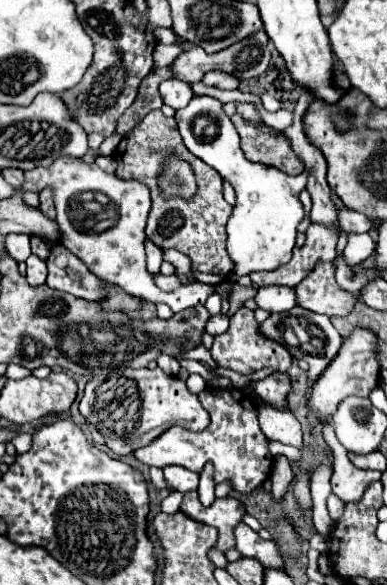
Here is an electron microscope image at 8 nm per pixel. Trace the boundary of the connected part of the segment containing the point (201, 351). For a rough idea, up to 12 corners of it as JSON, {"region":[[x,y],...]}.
{"region":[[205,347],[194,348],[178,359],[205,362],[213,370],[218,367]]}

